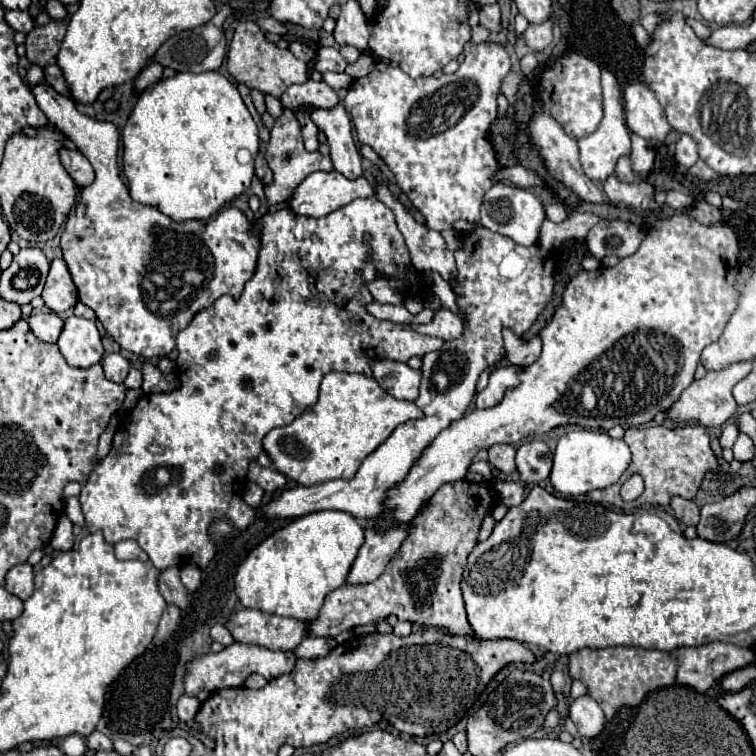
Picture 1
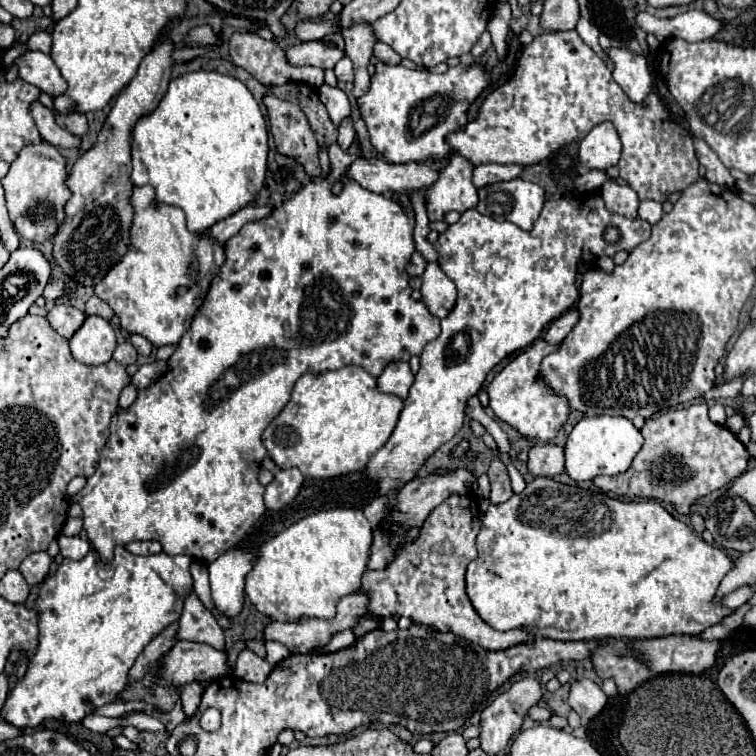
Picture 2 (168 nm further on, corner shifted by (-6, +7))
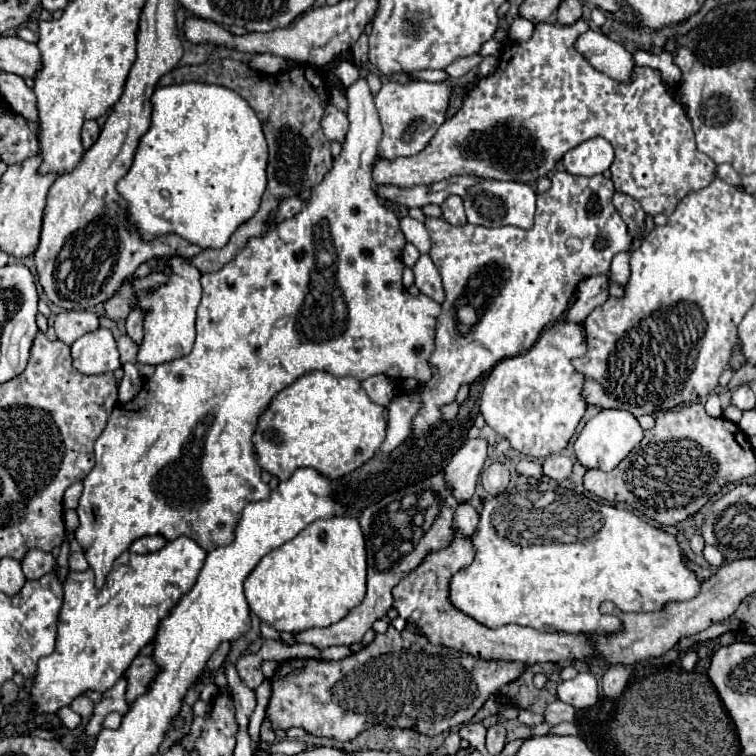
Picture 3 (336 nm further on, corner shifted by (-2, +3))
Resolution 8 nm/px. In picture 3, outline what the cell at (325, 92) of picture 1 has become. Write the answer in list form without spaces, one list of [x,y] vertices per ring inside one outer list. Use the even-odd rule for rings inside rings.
[[[328,104],[326,114],[322,118],[322,130],[330,142],[344,142],[348,130],[348,118],[336,106]]]

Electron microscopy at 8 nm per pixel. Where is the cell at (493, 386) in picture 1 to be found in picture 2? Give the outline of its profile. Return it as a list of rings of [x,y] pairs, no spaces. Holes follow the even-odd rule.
[[[538,338],[534,344],[530,344],[526,350],[522,350],[522,354],[518,354],[488,384],[490,408],[494,410],[494,414],[500,420],[504,420],[506,424],[510,424],[512,428],[516,428],[522,436],[532,438],[532,440],[538,440],[538,442],[552,440],[558,434],[558,430],[562,428],[562,424],[566,422],[568,412],[570,412],[566,398],[556,396],[550,388],[546,388],[542,382],[536,380],[542,358],[548,356],[552,350],[556,350],[556,346],[546,344],[542,338]]]

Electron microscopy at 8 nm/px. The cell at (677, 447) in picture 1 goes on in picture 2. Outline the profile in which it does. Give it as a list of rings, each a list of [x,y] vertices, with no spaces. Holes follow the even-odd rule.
[[[704,402],[670,410],[660,418],[648,418],[640,432],[644,436],[644,446],[626,472],[594,478],[594,484],[602,492],[628,498],[660,500],[672,504],[676,512],[688,514],[700,496],[724,488],[738,478],[746,470],[750,458],[746,448],[730,430],[710,422],[708,406]]]

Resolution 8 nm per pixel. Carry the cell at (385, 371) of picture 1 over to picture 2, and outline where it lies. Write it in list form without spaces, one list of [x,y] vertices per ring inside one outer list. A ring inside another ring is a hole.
[[[390,362],[382,372],[382,376],[378,378],[378,388],[382,392],[396,394],[400,398],[408,396],[412,384],[414,384],[414,374],[408,362]]]

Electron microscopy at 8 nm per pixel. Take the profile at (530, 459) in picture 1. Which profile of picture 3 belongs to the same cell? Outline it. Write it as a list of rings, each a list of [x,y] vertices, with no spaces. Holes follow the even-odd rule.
[[[554,454],[554,456],[548,456],[544,460],[544,476],[552,478],[552,480],[564,480],[564,478],[570,478],[572,474],[572,460],[562,456],[562,454]]]

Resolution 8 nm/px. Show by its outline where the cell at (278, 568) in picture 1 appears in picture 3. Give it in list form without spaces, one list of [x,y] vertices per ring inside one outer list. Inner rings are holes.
[[[322,518],[306,526],[294,540],[268,552],[244,582],[246,600],[250,610],[278,632],[298,634],[310,628],[322,628],[342,620],[354,606],[358,606],[366,594],[366,544],[362,528],[356,518]]]

